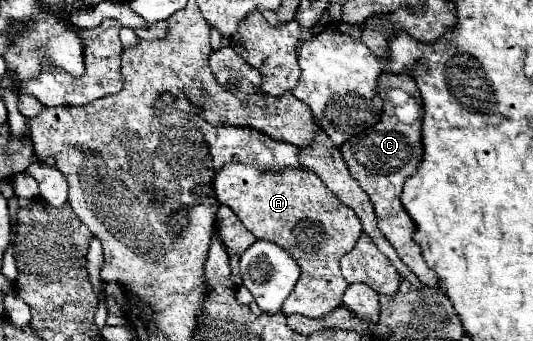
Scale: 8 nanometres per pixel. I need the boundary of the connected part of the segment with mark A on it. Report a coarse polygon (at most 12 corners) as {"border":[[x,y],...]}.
{"border":[[226,164],[214,194],[302,268],[282,314],[342,304],[362,234],[306,168]]}

